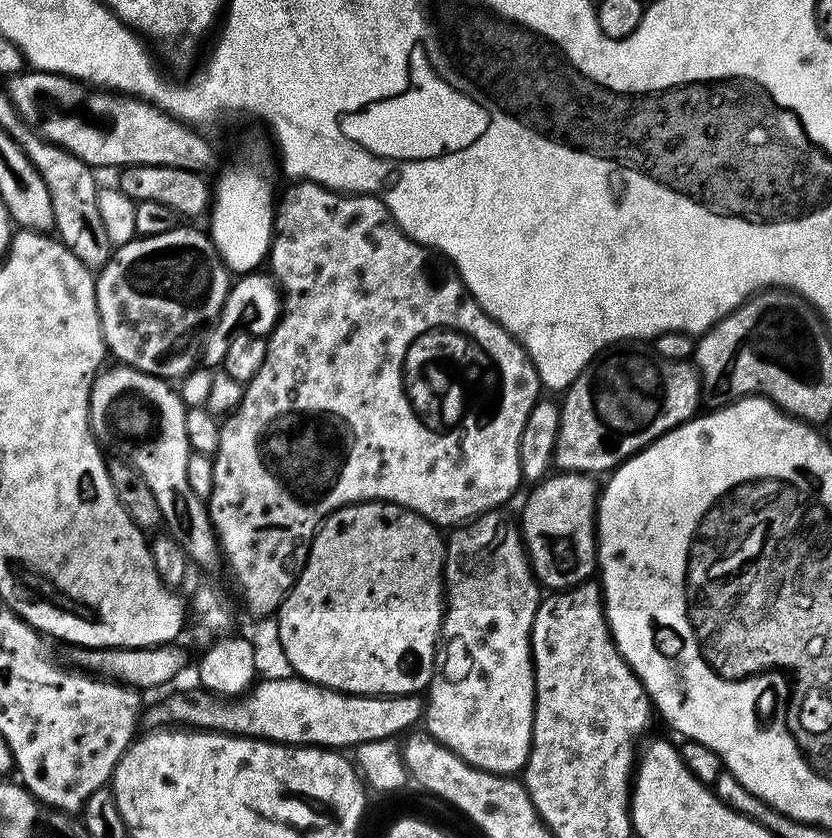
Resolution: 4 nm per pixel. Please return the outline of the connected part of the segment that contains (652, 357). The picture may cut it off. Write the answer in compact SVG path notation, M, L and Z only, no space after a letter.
M616 346L611 350L606 350L596 357L587 367L584 368L582 374L575 379L568 389L563 393L564 400L560 402L560 426L557 434L556 448L553 456L553 467L557 471L565 472L586 472L589 474L597 474L596 472L610 472L618 468L624 461L630 459L636 452L648 448L658 438L662 438L670 430L687 424L692 417L697 415L700 404L700 394L702 396L702 376L696 371L695 363L688 360L671 360L670 358L662 358L656 355L655 351L648 346Z

